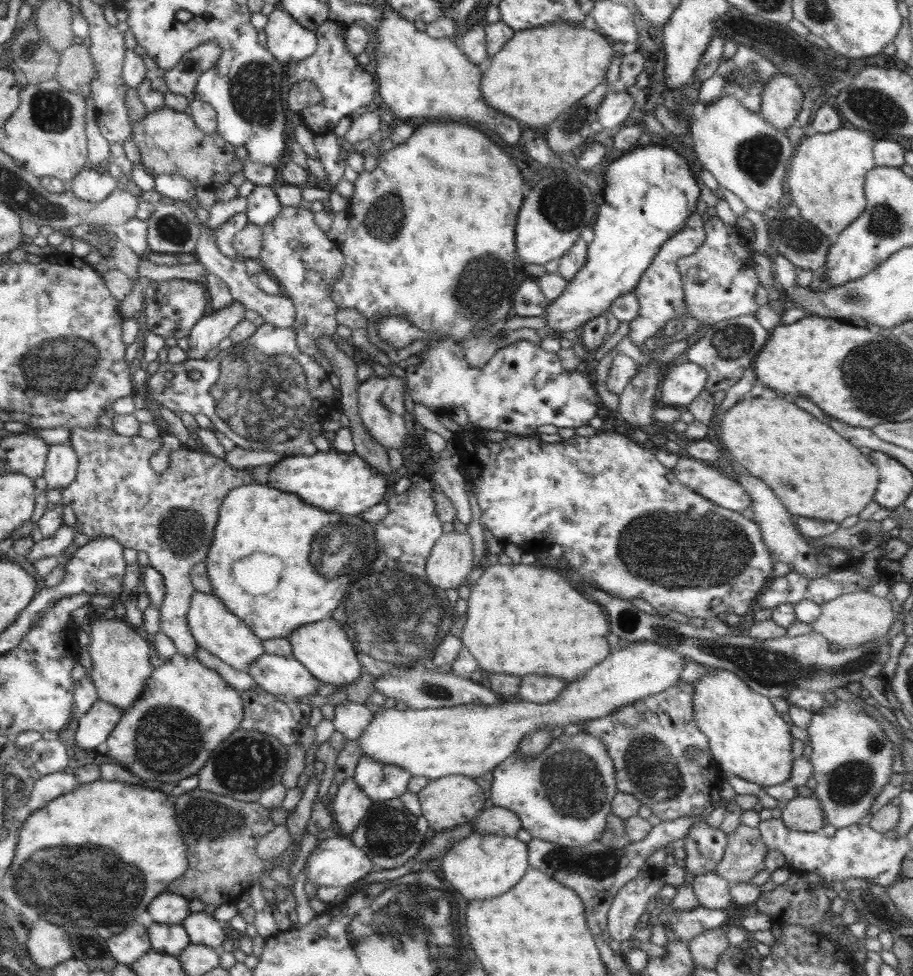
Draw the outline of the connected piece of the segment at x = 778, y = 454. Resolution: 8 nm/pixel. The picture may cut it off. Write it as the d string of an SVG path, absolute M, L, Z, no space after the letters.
M768 394L759 398L748 396L720 418L720 438L727 453L734 457L734 461L744 464L754 476L764 480L794 517L812 517L840 524L848 516L859 515L874 500L879 473L869 458L860 452L859 447L848 444L828 424L816 420L794 402L786 402L784 398L772 400L772 395Z

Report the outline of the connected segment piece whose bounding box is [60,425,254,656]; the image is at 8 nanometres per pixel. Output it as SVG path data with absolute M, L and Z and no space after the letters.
M101 425L89 430L72 428L67 444L74 449L78 460L77 476L61 490L60 505L70 506L74 510L78 533L85 535L88 539L111 537L123 548L134 548L148 554L150 560L148 566L158 570L164 579L165 595L162 606L159 608L160 631L174 642L176 652L182 656L193 656L198 644L187 620L190 597L195 591L190 571L194 565L206 562L222 500L232 488L252 484L253 474L251 469L237 470L229 466L222 458L183 446L171 453L169 471L158 474L150 467L149 461L152 455L162 448L161 437L146 440L139 435L121 436L115 430Z

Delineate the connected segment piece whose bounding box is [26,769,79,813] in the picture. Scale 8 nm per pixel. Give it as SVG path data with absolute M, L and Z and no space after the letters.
M70 769L41 775L33 784L30 797L26 799L28 812L34 812L34 809L40 809L50 800L78 787L78 780Z

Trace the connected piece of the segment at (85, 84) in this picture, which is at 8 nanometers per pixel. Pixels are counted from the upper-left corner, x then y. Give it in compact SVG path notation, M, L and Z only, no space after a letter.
M72 44L60 54L59 66L54 78L64 90L85 99L91 96L92 77L96 77L96 70L93 68L88 47L83 44Z

